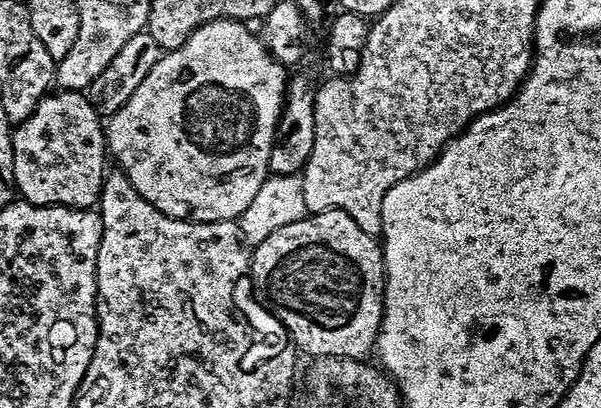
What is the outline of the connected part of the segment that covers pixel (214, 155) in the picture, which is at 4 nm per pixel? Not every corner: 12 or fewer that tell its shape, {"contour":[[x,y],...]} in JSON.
{"contour":[[217,18],[109,115],[160,212],[241,219],[287,67]]}

